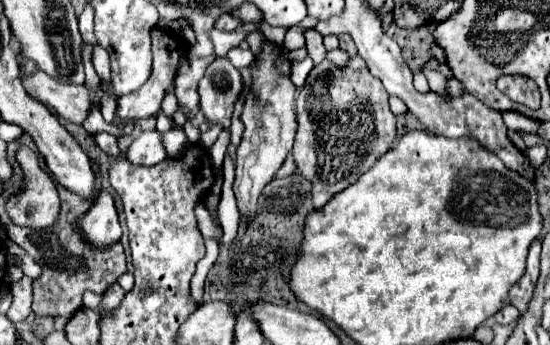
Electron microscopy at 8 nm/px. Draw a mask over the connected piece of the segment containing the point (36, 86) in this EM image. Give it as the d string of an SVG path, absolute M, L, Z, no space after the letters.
M36 70L28 76L22 76L22 86L28 90L32 98L42 102L44 106L56 110L64 120L72 124L82 124L88 116L92 102L100 102L104 92L90 92L86 86L62 84L50 78L46 72Z

